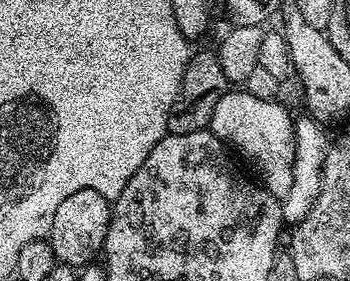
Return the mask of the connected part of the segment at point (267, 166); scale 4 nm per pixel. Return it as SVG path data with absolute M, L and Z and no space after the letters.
M225 96L222 100L218 100L210 129L221 142L231 147L233 151L236 149L242 157L248 158L249 164L260 173L259 185L263 186L266 192L270 192L270 196L282 200L290 192L290 187L294 185L294 132L296 127L293 115L288 115L287 108L280 100L258 99L249 96L232 97Z

